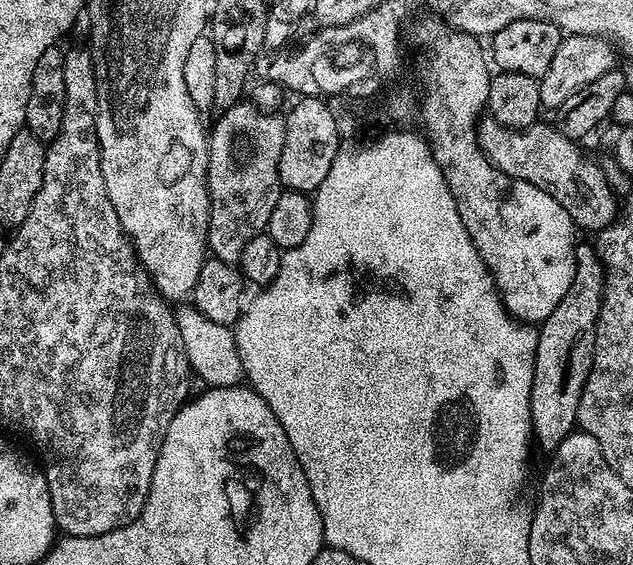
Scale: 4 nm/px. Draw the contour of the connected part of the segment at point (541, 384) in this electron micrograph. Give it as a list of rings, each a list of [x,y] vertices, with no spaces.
[[[592,244],[577,246],[577,266],[575,279],[571,279],[571,288],[567,295],[559,299],[559,307],[547,315],[545,321],[540,322],[537,329],[537,350],[533,364],[533,382],[529,396],[529,418],[533,424],[533,437],[547,453],[557,449],[559,443],[567,434],[574,432],[577,425],[577,408],[579,399],[583,395],[583,387],[587,383],[587,375],[593,366],[593,352],[595,351],[595,335],[597,334],[597,320],[601,310],[601,294],[605,291],[605,269],[597,257],[596,248]]]

